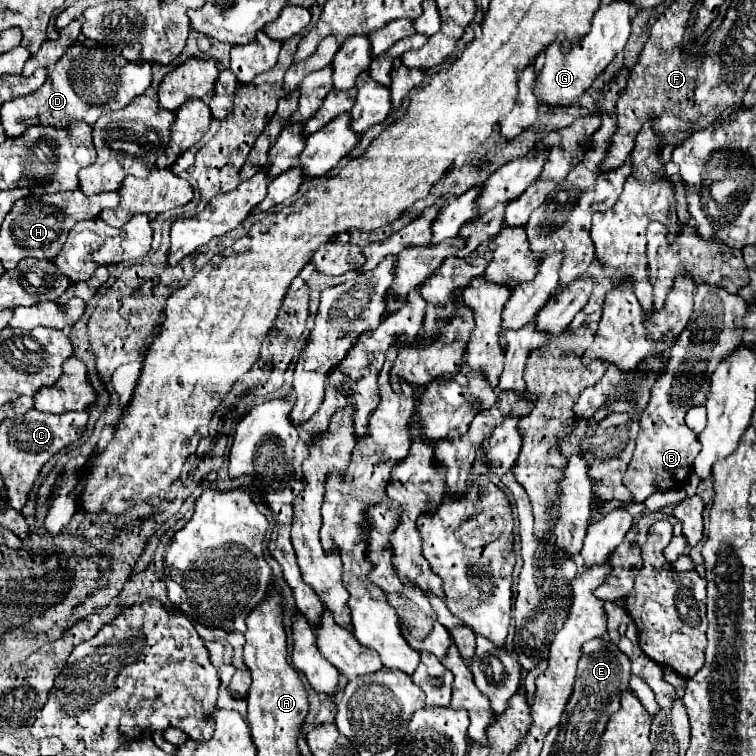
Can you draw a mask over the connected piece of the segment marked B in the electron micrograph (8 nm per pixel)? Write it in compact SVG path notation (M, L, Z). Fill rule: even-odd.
M696 285L694 313L688 329L670 349L668 363L652 387L650 403L640 415L634 457L622 479L622 483L630 489L632 503L644 503L656 491L680 489L692 473L694 457L702 445L698 445L698 435L688 429L684 417L690 407L706 403L710 391L710 373L714 373L718 361L722 361L730 349L736 349L742 343L740 329L734 327L734 321L742 319L746 311L748 305L740 299L740 295L730 295L728 291L712 285Z

